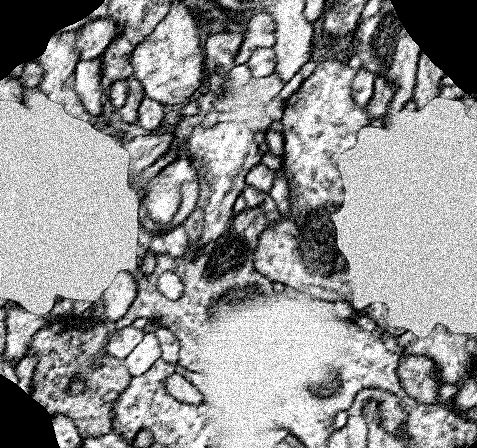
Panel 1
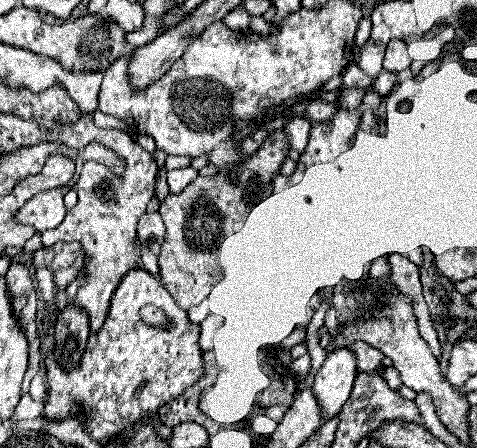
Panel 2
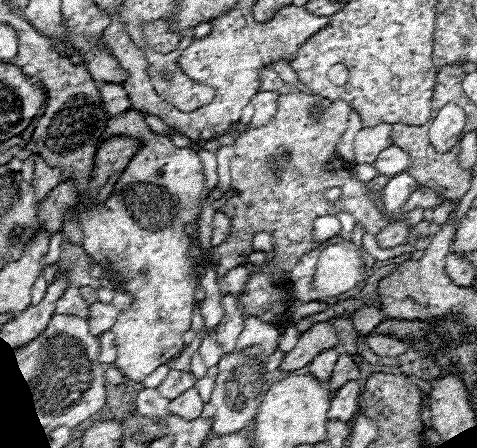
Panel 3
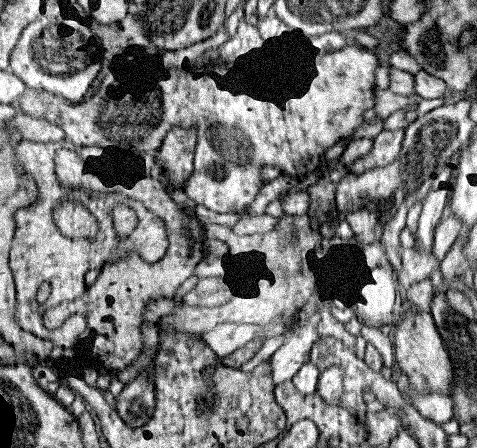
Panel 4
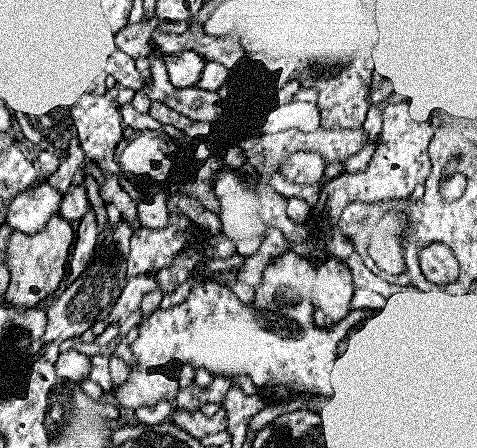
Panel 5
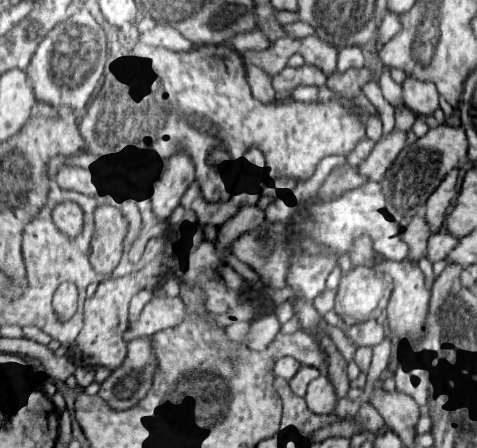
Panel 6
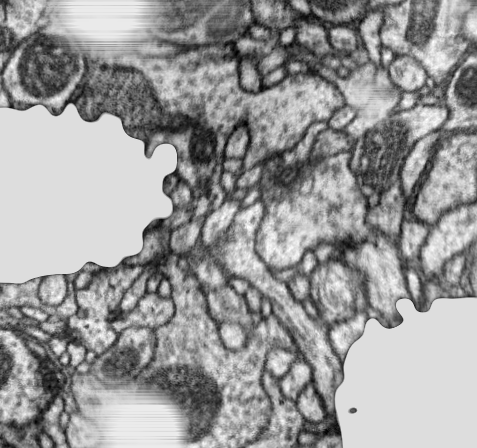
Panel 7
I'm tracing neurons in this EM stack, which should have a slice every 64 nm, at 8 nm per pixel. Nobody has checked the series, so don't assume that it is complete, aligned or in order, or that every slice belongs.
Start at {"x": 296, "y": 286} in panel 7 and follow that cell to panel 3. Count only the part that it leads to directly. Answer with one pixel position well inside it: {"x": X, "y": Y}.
{"x": 326, "y": 229}

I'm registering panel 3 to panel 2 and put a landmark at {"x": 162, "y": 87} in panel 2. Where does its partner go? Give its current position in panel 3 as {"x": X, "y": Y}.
{"x": 130, "y": 179}

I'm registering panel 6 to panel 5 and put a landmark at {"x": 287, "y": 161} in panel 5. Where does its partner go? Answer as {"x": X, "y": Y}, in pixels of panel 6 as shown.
{"x": 214, "y": 297}

